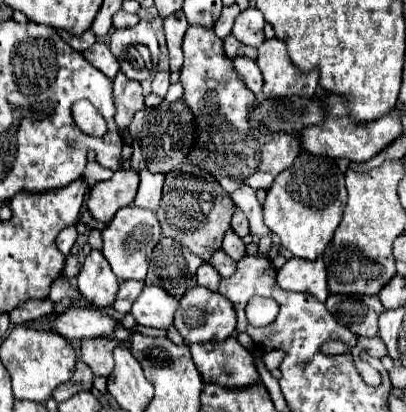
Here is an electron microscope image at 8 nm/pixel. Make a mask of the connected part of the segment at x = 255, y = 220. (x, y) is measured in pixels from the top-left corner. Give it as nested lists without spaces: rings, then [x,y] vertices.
[[[240,187],[230,197],[236,203],[236,207],[246,213],[246,219],[250,223],[250,233],[254,237],[264,237],[264,233],[270,233],[270,229],[262,221],[262,205],[250,187]]]

